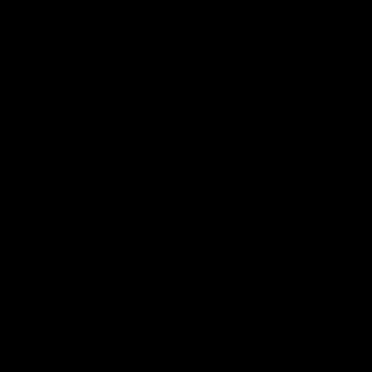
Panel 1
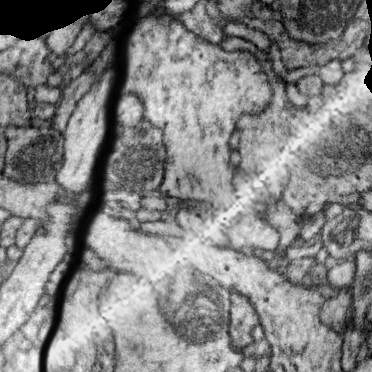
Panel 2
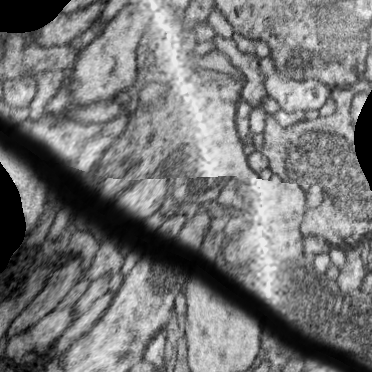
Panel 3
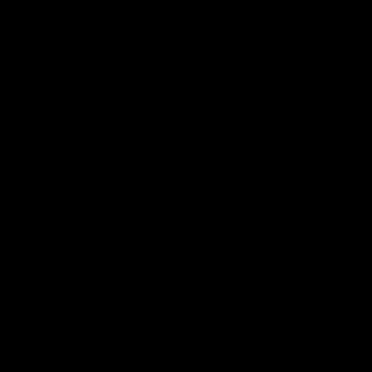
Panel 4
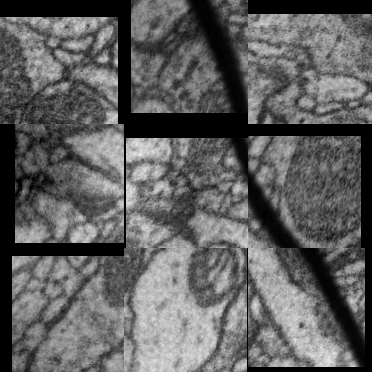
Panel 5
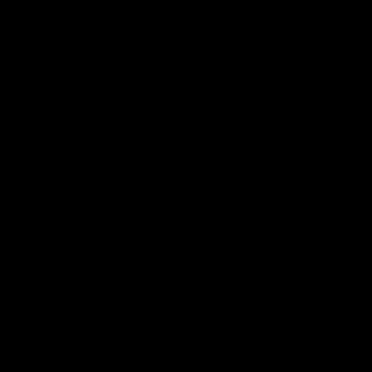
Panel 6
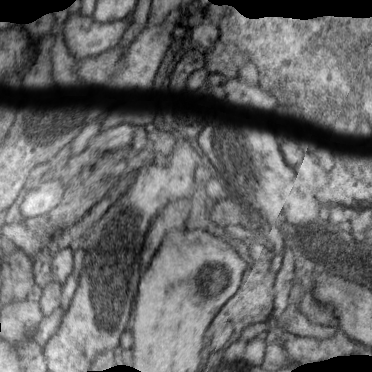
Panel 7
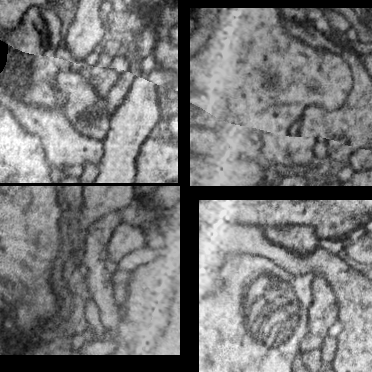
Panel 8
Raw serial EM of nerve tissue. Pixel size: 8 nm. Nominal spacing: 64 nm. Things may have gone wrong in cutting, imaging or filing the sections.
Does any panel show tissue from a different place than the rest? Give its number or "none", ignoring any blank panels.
none

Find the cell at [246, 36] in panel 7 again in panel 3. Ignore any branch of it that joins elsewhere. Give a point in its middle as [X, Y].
[307, 36]

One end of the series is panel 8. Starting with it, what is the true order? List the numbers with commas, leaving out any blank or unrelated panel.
8, 2, 5, 3, 7

